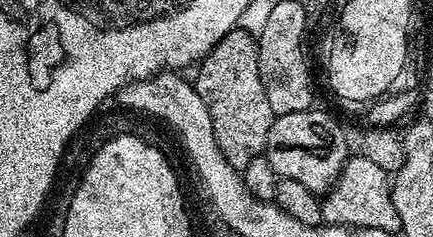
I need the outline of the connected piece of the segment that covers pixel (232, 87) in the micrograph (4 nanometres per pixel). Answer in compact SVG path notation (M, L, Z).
M247 29L230 31L213 49L204 55L198 64L199 72L193 76L193 82L201 101L205 101L205 109L209 109L209 121L213 121L213 133L217 137L217 145L230 167L242 169L249 161L260 158L264 154L269 129L275 119L273 109L269 109L269 97L265 97L265 85L261 85L261 73L257 69L257 49L259 44L256 36Z

